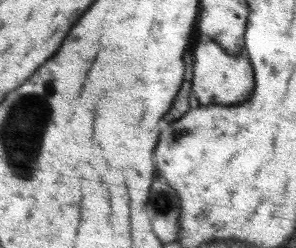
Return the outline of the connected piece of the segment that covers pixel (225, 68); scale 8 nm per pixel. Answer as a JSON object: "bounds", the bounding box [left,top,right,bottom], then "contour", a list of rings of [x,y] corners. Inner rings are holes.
{"bounds":[191,36,254,105],"contour":[[[204,36],[195,45],[191,97],[197,105],[238,105],[244,103],[254,89],[254,72],[248,56],[243,52],[228,55],[215,41]]]}

